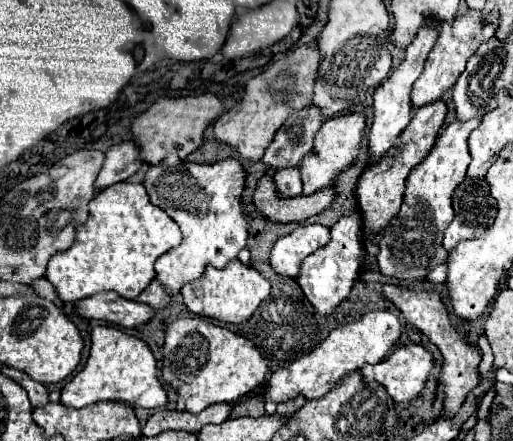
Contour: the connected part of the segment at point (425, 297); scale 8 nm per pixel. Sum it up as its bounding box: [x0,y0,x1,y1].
[384,286,482,416]

